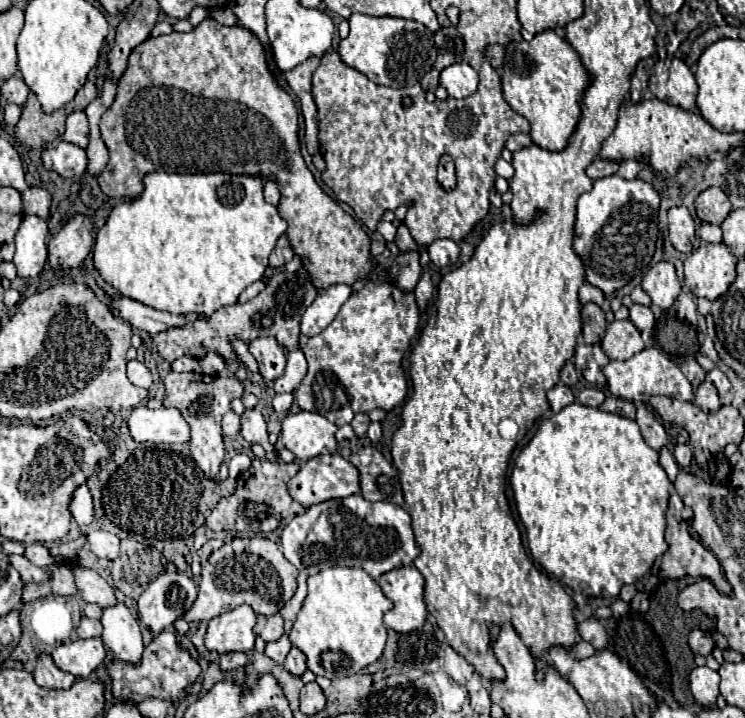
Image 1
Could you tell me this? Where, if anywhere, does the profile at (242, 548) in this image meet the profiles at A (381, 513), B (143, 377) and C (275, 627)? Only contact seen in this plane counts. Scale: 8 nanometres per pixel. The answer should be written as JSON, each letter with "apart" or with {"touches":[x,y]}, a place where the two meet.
{"A":{"touches":[295,579]},"B":"apart","C":{"touches":[268,615]}}

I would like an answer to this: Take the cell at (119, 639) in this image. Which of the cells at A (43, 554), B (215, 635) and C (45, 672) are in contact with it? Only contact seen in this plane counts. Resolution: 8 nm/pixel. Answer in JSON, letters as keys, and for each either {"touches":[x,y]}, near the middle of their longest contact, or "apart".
{"A":"apart","B":"apart","C":"apart"}

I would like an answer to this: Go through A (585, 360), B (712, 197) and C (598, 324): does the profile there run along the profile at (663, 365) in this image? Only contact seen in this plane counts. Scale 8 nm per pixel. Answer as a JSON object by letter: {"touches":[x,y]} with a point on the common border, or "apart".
{"A":{"touches":[603,374]},"B":"apart","C":"apart"}

